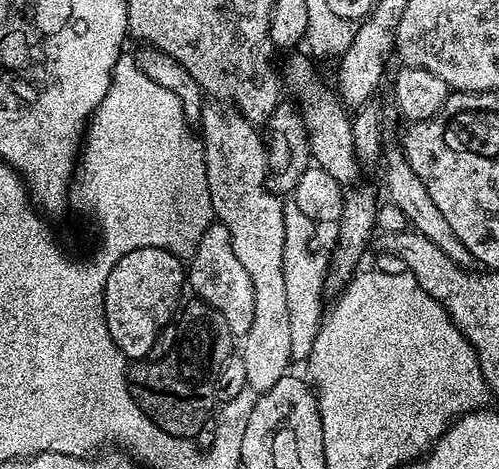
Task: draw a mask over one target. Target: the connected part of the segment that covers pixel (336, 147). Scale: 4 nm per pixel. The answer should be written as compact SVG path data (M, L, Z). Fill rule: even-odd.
M295 52L290 55L285 70L285 82L295 86L295 94L299 97L298 109L303 115L303 127L311 140L311 157L333 180L341 184L351 184L361 172L360 162L354 154L352 117L344 110L338 97L323 90L319 83L319 74L315 71L316 63L306 53ZM347 113L347 115L345 114Z

